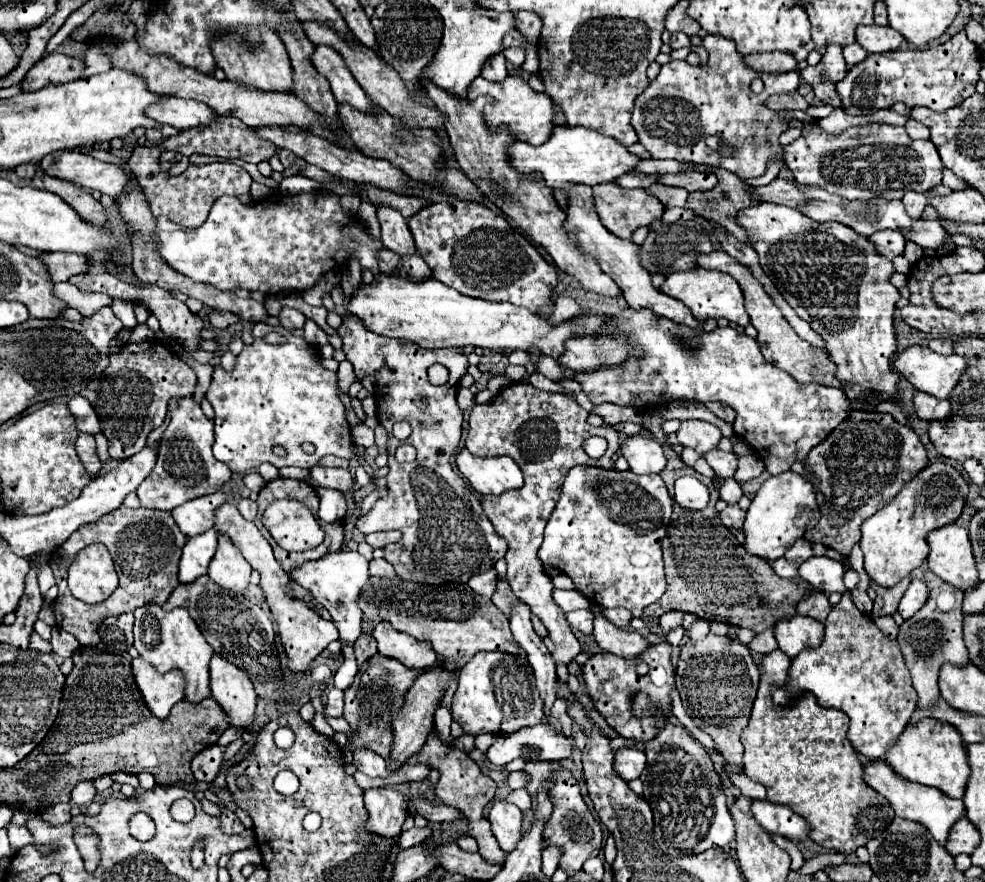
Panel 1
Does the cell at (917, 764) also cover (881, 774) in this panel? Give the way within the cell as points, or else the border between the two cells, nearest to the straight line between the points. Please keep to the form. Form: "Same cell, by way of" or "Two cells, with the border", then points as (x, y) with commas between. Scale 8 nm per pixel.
Two cells, with the border (885, 760), (896, 771), (897, 776), (901, 776), (901, 778), (907, 779), (909, 782), (920, 783), (921, 786), (936, 788), (945, 793)

